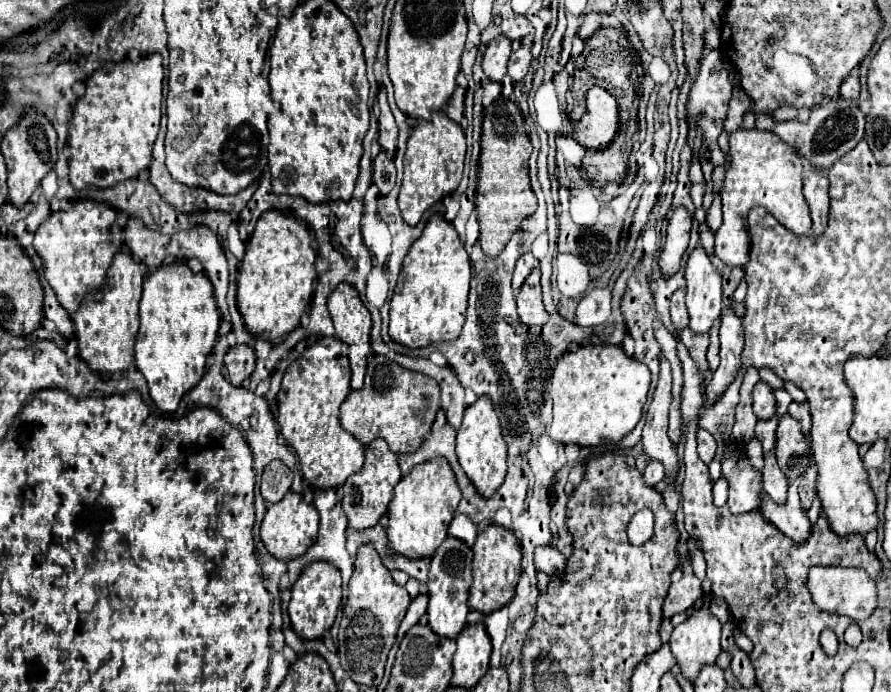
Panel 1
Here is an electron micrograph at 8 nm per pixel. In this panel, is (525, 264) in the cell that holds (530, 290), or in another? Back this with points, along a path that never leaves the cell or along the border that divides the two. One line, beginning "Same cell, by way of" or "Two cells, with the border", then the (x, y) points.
Two cells, with the border (516, 293), (520, 290), (522, 283), (524, 283), (524, 281), (528, 278), (528, 275), (532, 272), (532, 269), (535, 269), (535, 266), (538, 265)

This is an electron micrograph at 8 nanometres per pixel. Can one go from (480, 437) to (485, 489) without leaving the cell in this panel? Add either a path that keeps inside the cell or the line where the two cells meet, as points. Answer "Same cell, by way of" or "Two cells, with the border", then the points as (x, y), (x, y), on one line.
Same cell, by way of (473, 446), (482, 485)

